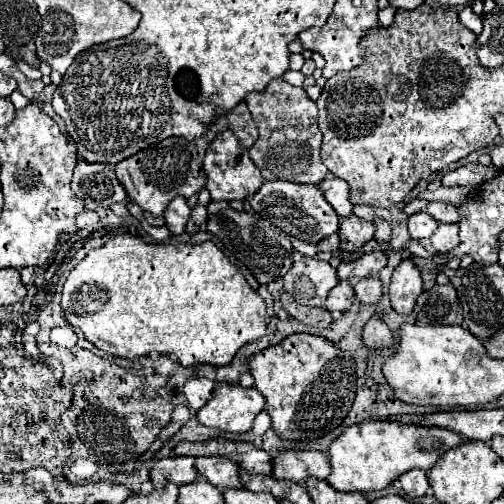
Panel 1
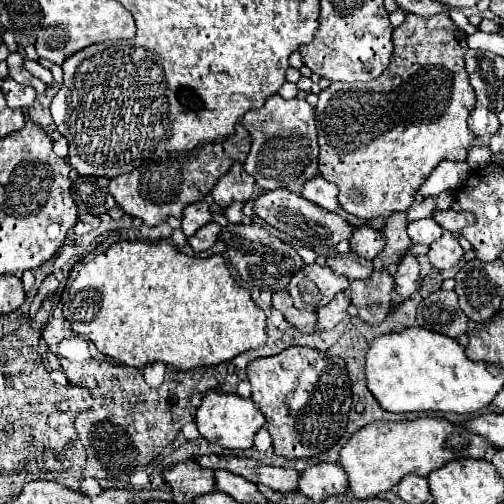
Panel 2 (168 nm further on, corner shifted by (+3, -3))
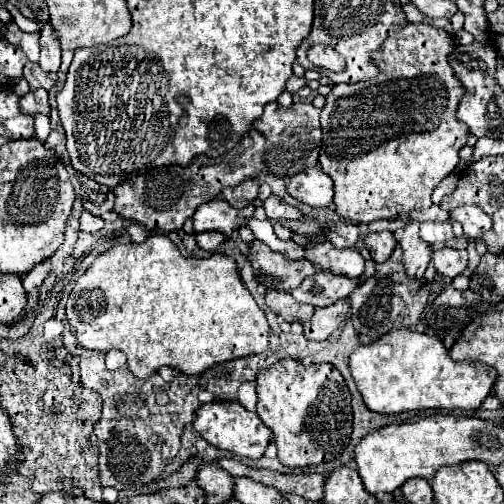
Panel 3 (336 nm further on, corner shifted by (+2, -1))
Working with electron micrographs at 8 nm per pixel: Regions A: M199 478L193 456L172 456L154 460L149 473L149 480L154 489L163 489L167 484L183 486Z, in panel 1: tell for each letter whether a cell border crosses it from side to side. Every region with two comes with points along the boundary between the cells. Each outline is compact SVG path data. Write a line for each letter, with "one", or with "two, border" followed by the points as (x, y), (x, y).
A: one

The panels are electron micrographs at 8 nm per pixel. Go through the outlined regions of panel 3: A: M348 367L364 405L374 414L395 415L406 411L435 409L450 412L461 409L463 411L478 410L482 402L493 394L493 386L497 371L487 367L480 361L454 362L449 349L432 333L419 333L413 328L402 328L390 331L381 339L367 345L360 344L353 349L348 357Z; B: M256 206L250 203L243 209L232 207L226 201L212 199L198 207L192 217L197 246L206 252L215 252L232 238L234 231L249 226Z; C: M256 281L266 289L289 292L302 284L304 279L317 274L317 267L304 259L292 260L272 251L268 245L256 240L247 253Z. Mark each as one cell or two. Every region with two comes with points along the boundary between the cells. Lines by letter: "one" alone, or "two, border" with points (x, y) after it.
A: one
B: two, border (195, 233), (205, 230), (217, 230), (226, 240)
C: one

